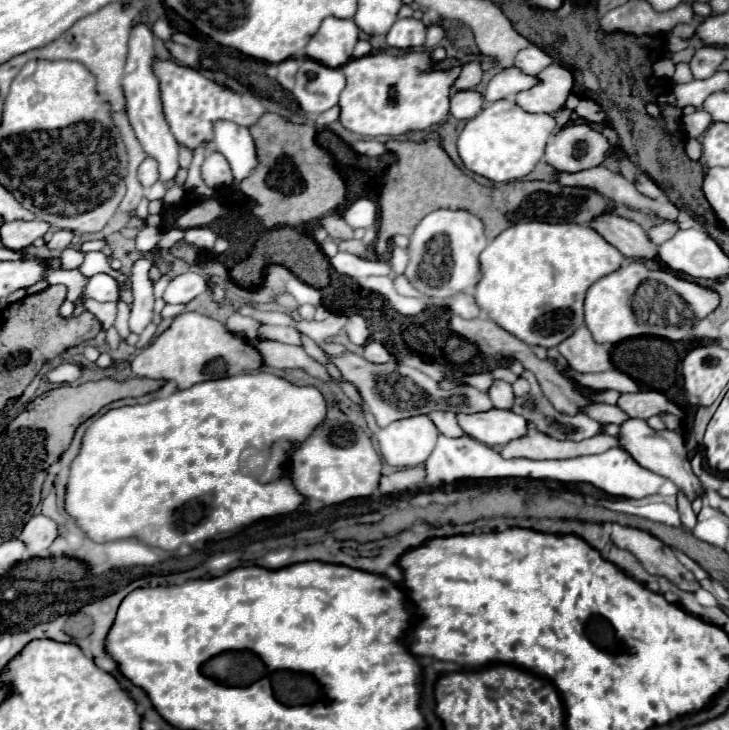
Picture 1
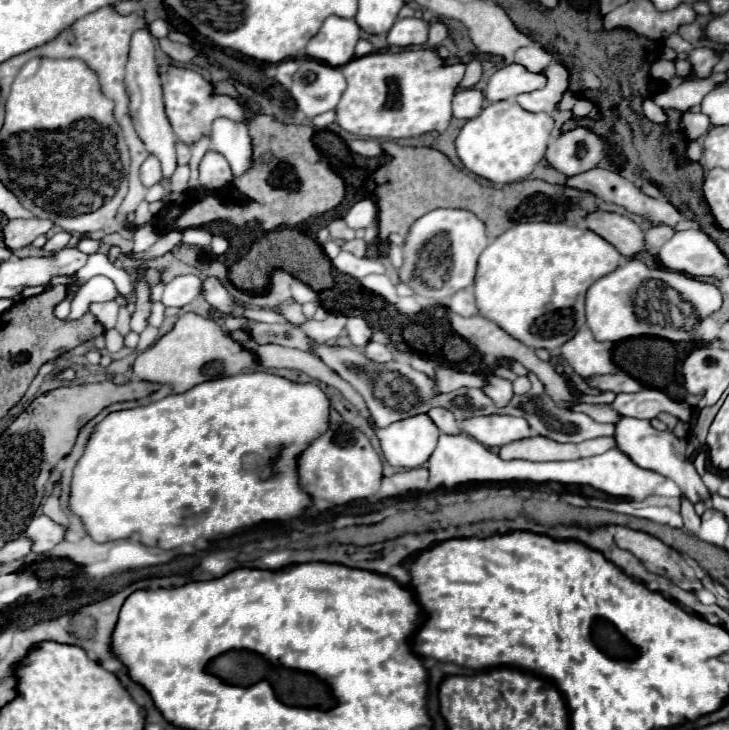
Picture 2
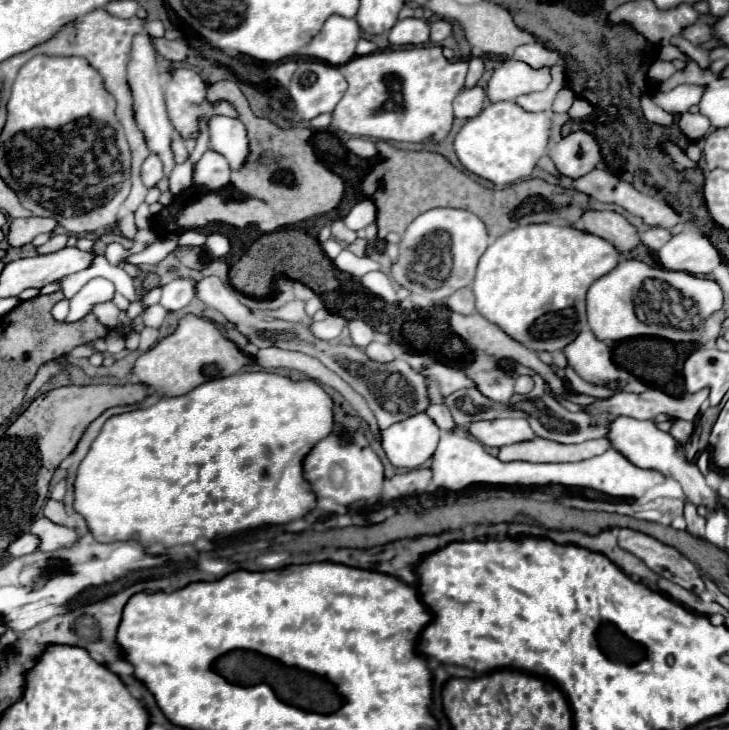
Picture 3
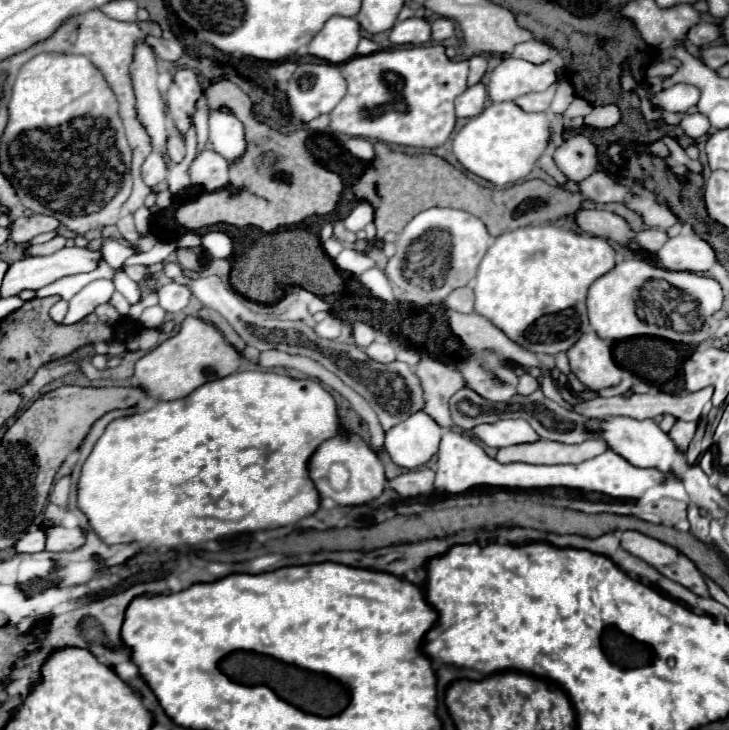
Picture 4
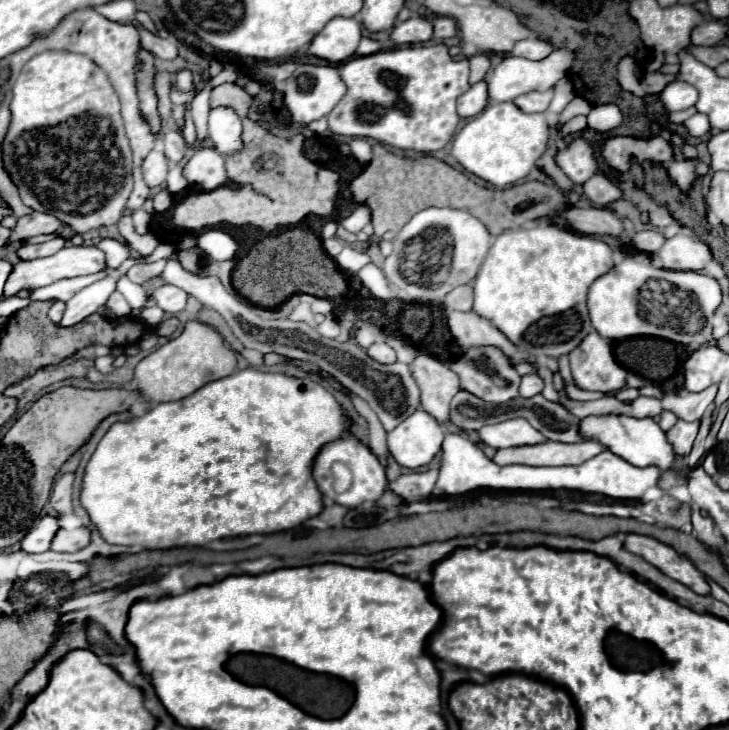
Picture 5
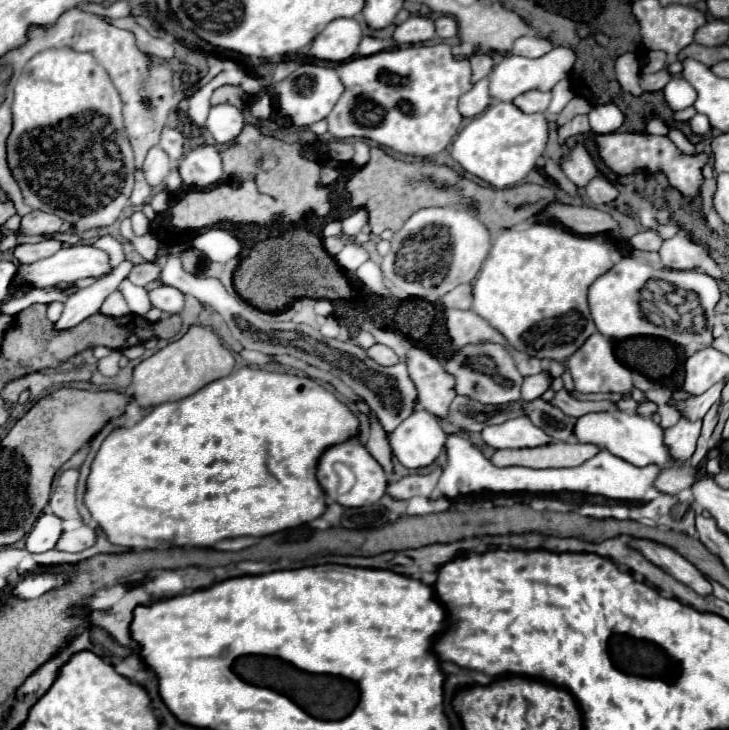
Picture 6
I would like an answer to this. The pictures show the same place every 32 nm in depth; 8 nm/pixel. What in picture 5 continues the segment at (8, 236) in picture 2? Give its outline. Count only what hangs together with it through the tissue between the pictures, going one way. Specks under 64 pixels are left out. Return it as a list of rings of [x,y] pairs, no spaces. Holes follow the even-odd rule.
[[[32,212],[18,220],[16,228],[12,230],[12,236],[14,240],[24,240],[36,234],[54,234],[60,228],[62,228],[62,222],[56,216],[44,214],[44,212]]]

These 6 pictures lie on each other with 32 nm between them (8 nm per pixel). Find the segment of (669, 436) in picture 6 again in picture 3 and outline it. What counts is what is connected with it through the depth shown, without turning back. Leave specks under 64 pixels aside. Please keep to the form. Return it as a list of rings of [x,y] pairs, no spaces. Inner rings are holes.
[[[676,420],[674,426],[672,426],[672,430],[670,430],[670,434],[672,434],[672,438],[674,438],[680,446],[684,446],[684,444],[690,442],[690,438],[692,438],[692,434],[694,434],[694,422]]]

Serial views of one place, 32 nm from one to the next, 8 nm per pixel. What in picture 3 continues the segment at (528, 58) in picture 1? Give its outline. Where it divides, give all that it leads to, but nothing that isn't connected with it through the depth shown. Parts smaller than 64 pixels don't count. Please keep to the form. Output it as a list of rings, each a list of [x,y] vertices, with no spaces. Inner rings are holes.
[[[530,42],[530,44],[518,46],[516,52],[514,52],[514,58],[524,60],[526,64],[530,64],[534,68],[540,68],[544,64],[556,64],[558,54],[550,48],[546,48],[544,44],[540,44],[540,42]]]

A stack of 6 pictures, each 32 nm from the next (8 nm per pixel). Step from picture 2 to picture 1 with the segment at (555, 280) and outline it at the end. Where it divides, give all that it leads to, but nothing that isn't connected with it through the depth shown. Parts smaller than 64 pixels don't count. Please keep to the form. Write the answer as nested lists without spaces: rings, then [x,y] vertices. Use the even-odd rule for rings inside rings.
[[[522,222],[496,236],[480,254],[480,282],[476,284],[476,304],[482,314],[528,346],[556,348],[580,326],[584,326],[584,294],[602,276],[614,272],[626,258],[612,248],[598,232],[578,224]]]

